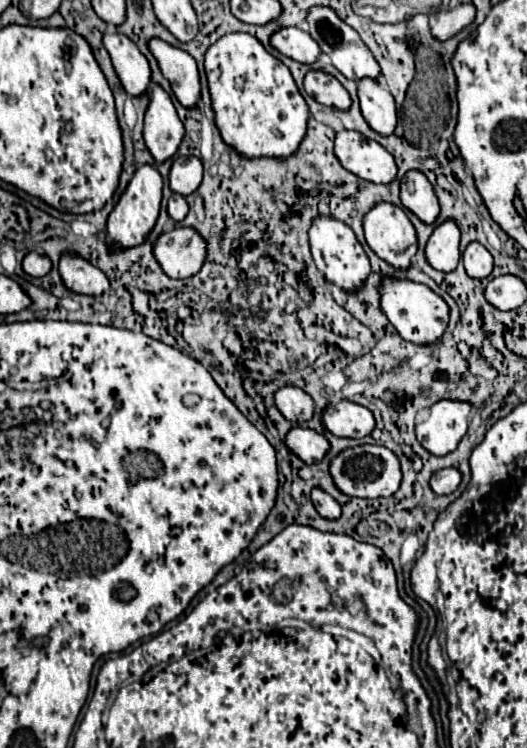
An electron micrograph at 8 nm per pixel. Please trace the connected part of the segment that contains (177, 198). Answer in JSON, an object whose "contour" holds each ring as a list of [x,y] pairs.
{"contour":[[[172,194],[172,198],[168,200],[168,216],[174,220],[174,222],[180,222],[184,220],[188,214],[188,204],[186,204],[186,198],[182,194]]]}

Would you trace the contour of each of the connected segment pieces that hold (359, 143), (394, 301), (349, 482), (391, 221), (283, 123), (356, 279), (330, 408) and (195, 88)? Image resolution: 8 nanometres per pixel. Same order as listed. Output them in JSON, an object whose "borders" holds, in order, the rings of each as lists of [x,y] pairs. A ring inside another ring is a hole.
{"borders":[[[[340,130],[334,140],[334,152],[340,164],[362,180],[388,184],[396,178],[398,166],[394,164],[394,156],[376,140],[370,140],[360,132]]],[[[384,278],[380,284],[380,304],[384,314],[388,316],[390,324],[398,330],[398,334],[412,342],[412,344],[434,344],[442,338],[442,334],[448,328],[448,318],[450,318],[450,308],[448,304],[432,292],[428,286],[410,282],[410,280],[394,280],[394,278]]],[[[356,446],[340,452],[332,462],[330,462],[330,472],[334,478],[334,484],[348,496],[354,498],[380,498],[380,496],[392,496],[398,492],[400,482],[402,482],[402,470],[400,470],[400,460],[398,456],[384,448],[384,446]]],[[[376,204],[364,220],[368,246],[396,270],[408,270],[418,250],[418,238],[412,222],[402,208],[394,204]]],[[[226,34],[216,44],[212,44],[206,52],[206,78],[208,92],[214,110],[214,122],[220,130],[222,140],[244,158],[288,158],[296,154],[300,142],[306,136],[306,124],[310,118],[308,104],[298,92],[298,86],[290,74],[290,70],[274,58],[264,46],[250,34]]],[[[320,216],[318,220],[314,220],[308,236],[310,236],[310,248],[312,248],[314,262],[318,270],[326,276],[326,280],[336,284],[348,294],[358,292],[370,274],[370,260],[362,244],[356,240],[352,228],[342,224],[340,220],[330,220],[328,216]]],[[[348,400],[328,404],[322,414],[322,420],[324,426],[334,436],[344,436],[344,438],[364,438],[376,426],[374,414],[368,408]]],[[[150,38],[148,48],[158,60],[160,70],[170,82],[172,92],[180,100],[180,104],[186,108],[196,106],[200,98],[200,76],[194,58],[188,52],[174,48],[160,38]]]]}

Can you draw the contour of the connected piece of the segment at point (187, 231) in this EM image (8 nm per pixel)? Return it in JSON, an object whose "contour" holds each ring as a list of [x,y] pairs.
{"contour":[[[174,228],[156,238],[152,252],[170,278],[190,278],[204,264],[206,242],[194,228]]]}

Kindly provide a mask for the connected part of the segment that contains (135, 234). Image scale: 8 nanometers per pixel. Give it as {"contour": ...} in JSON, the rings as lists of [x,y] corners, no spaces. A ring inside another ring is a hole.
{"contour":[[[142,164],[134,178],[130,180],[126,192],[122,194],[120,202],[116,204],[114,212],[108,218],[108,236],[112,240],[112,248],[130,248],[134,244],[142,244],[142,240],[146,240],[146,236],[150,234],[150,230],[156,224],[158,212],[160,212],[160,200],[162,200],[162,176],[160,172],[150,166],[150,164]]]}

